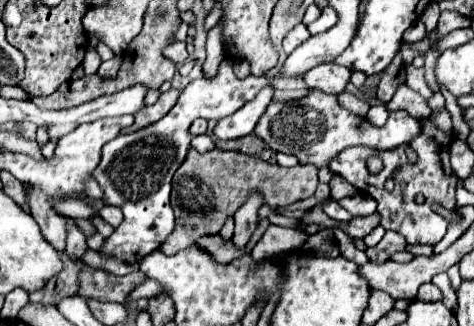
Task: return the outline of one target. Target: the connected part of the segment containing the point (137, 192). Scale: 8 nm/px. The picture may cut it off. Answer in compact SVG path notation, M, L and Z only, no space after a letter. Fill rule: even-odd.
M221 62L219 72L215 78L199 78L191 80L187 88L181 92L177 104L171 108L169 114L165 114L155 124L149 124L137 132L131 134L119 134L117 138L109 140L103 146L103 158L93 172L93 178L99 182L99 186L105 192L107 204L117 204L123 210L123 222L115 228L111 238L105 240L101 254L113 256L121 262L141 262L147 254L157 250L165 238L175 228L173 208L169 204L171 194L171 178L175 170L183 164L187 158L189 146L189 126L195 118L205 120L219 120L229 114L233 114L237 108L243 106L249 98L261 90L261 86L267 86L269 78L237 78L233 74L233 68L229 62Z

